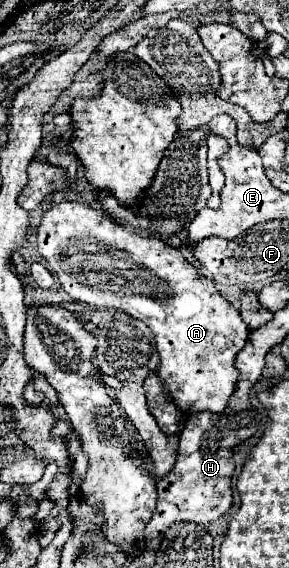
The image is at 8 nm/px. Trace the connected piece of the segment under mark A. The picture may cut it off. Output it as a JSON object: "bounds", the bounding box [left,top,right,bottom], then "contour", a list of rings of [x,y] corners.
{"bounds":[36,201,248,413],"contour":[[[72,201],[58,203],[42,215],[36,231],[36,245],[40,257],[58,275],[62,289],[72,299],[78,299],[94,309],[126,311],[134,319],[144,321],[154,331],[156,347],[160,353],[156,375],[180,411],[222,413],[226,409],[226,403],[238,383],[238,369],[234,367],[234,359],[246,343],[248,329],[232,303],[222,297],[216,281],[200,273],[198,261],[186,259],[186,247],[174,247],[172,243],[156,237],[142,237],[104,217],[102,211],[92,209],[86,203]]]}

